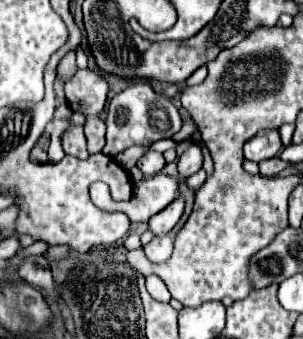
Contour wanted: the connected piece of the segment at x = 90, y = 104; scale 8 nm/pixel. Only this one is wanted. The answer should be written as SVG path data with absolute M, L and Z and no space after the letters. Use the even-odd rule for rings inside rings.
M78 70L66 82L66 100L70 110L86 116L84 134L88 138L90 154L100 152L104 146L106 124L102 122L100 114L104 112L106 106L106 94L108 94L106 80L90 70Z

